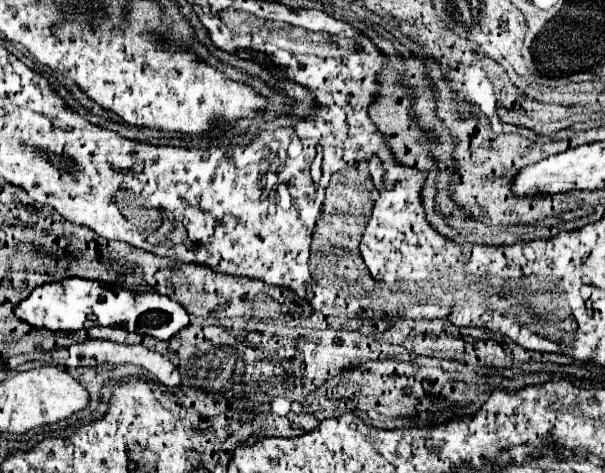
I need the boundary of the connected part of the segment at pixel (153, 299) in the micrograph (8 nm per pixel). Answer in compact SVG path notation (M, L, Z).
M66 277L62 281L52 281L36 287L24 301L16 305L14 313L16 317L22 317L22 321L34 327L46 327L52 331L78 331L96 325L102 327L110 325L132 333L150 335L160 341L172 339L178 331L190 325L188 311L178 301L172 301L170 297L158 291L134 293L122 289L120 285L82 279L82 277Z

